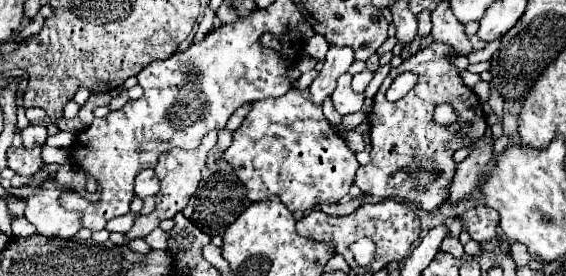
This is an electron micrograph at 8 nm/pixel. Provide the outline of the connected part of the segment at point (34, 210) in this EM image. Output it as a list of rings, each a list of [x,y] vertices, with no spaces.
[[[45,180],[29,198],[25,208],[25,218],[37,228],[37,234],[55,236],[55,238],[71,238],[81,228],[81,214],[65,210],[59,204],[59,198],[73,188],[67,184],[59,184],[55,180]]]

